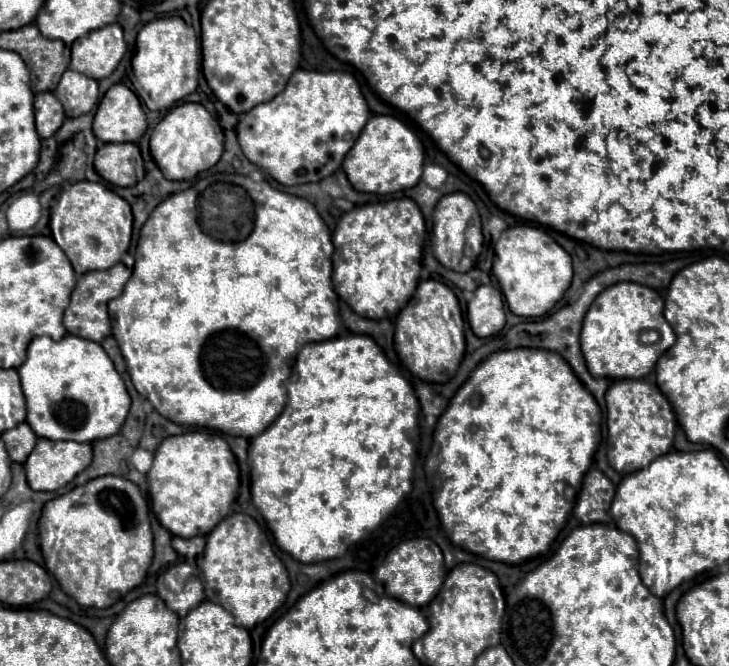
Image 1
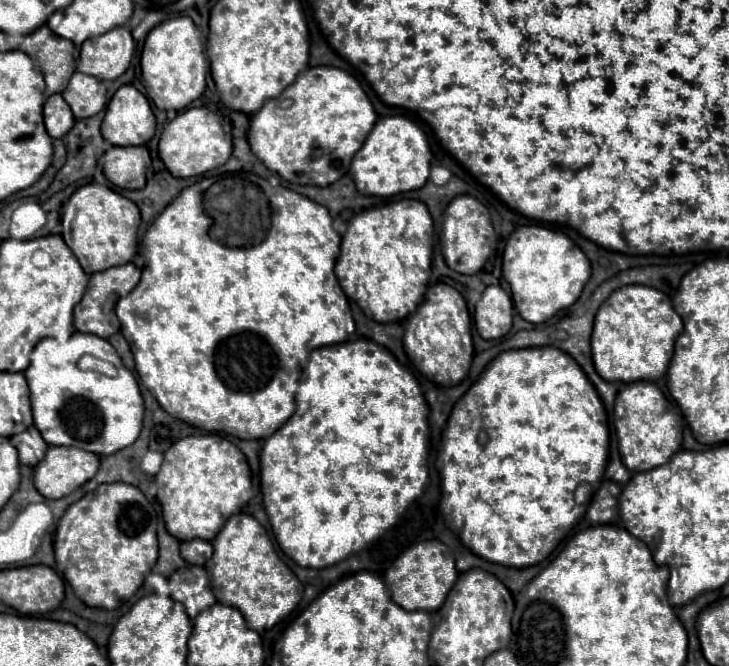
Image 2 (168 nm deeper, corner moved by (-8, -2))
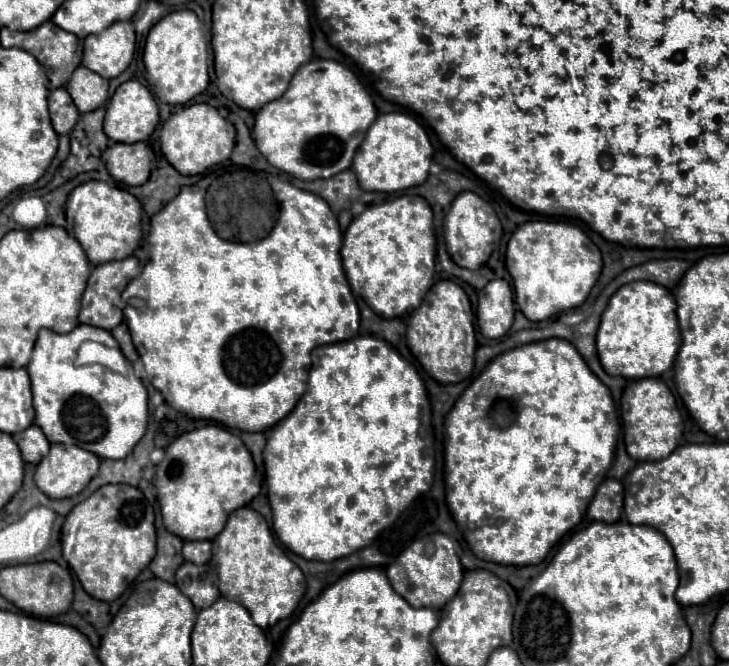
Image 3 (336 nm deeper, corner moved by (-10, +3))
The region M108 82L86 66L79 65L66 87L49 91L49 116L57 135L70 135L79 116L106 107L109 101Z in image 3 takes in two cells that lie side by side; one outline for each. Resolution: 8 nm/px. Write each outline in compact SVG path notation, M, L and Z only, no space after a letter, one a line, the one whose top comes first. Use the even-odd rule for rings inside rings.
M79 65L70 77L65 90L82 115L106 107L109 101L108 82L108 79L90 71L86 66Z
M65 87L51 89L47 97L47 104L51 123L56 134L70 135L81 114L75 108L74 102Z

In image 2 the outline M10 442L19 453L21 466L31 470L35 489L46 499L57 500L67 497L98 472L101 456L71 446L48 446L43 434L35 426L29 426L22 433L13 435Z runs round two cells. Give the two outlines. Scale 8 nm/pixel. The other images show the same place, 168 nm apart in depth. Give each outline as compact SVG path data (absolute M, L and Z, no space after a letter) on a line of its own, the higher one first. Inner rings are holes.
M29 426L22 433L13 435L10 442L19 453L21 466L28 467L30 470L35 468L36 464L40 464L49 448L43 434L35 426Z
M49 446L44 459L31 469L33 485L46 499L57 500L67 497L90 481L98 472L101 456L71 446Z

